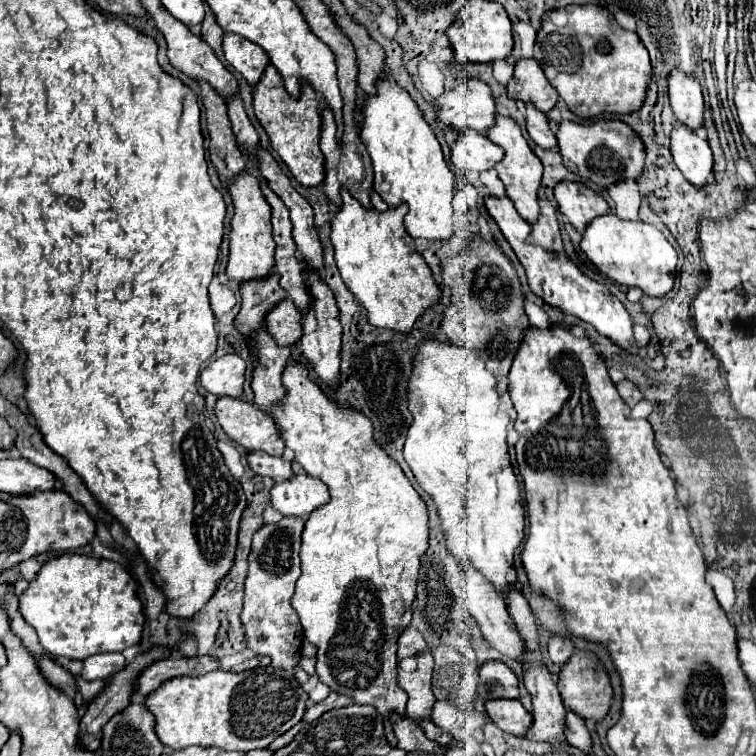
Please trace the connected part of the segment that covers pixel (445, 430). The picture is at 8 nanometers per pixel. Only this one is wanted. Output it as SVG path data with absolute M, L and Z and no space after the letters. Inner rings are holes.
M424 338L424 342L420 342L418 346L418 354L414 356L414 368L408 380L408 410L414 420L408 428L402 454L422 490L428 492L438 506L438 516L446 534L448 550L462 562L462 566L466 566L466 604L488 644L504 656L522 662L524 650L520 644L520 636L516 634L514 622L506 610L502 596L506 598L508 586L516 582L512 564L514 550L524 538L524 508L520 502L520 486L514 476L506 444L506 428L510 416L506 410L502 410L500 394L496 390L496 376L484 366L484 360L472 348L454 346L448 340L440 342L436 338Z

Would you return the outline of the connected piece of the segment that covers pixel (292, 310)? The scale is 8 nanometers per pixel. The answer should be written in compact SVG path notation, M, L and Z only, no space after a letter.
M290 298L268 312L266 330L278 346L292 346L302 338L302 314Z

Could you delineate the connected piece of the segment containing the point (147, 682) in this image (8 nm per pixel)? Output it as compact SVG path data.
M170 656L166 660L154 662L140 674L138 678L138 690L134 698L144 698L148 692L156 690L162 682L176 678L176 676L202 676L212 670L220 668L220 660L212 656Z

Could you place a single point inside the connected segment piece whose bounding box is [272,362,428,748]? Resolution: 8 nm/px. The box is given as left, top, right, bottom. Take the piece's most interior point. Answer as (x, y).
(360, 554)

